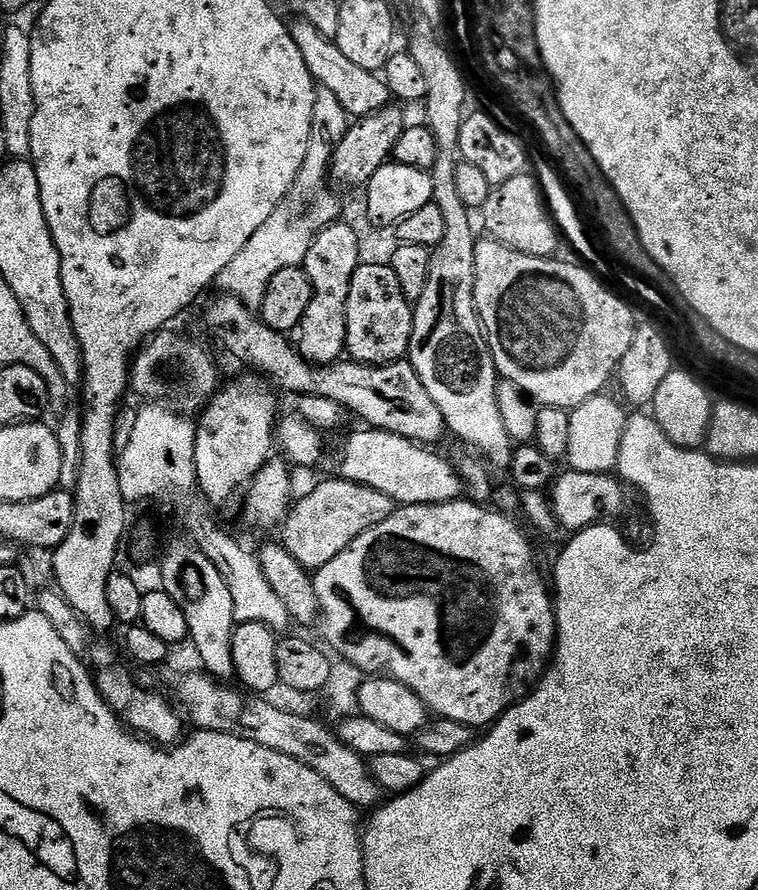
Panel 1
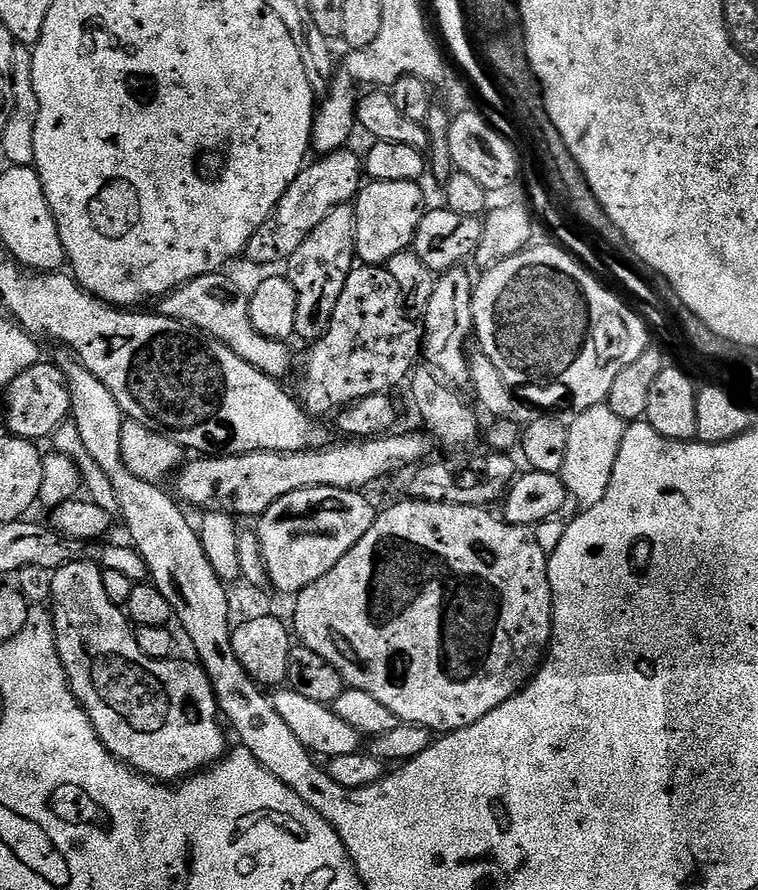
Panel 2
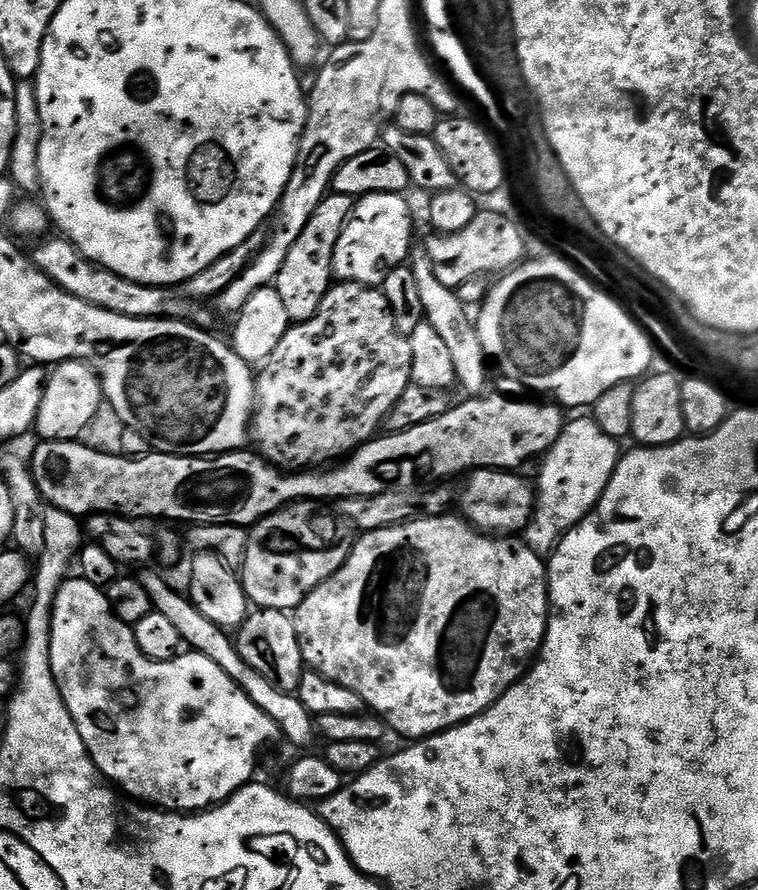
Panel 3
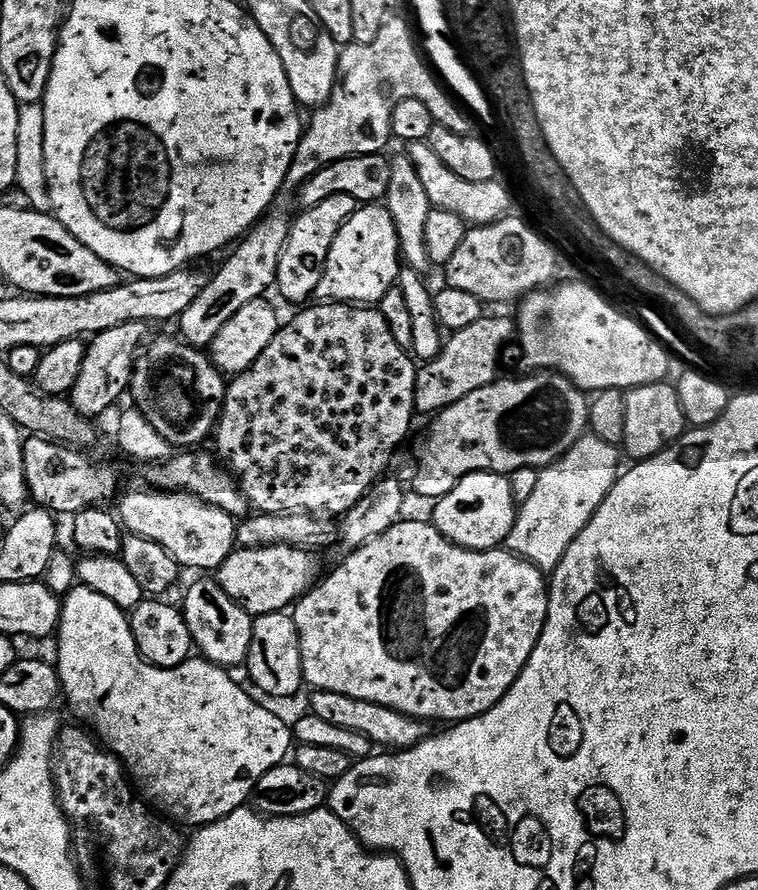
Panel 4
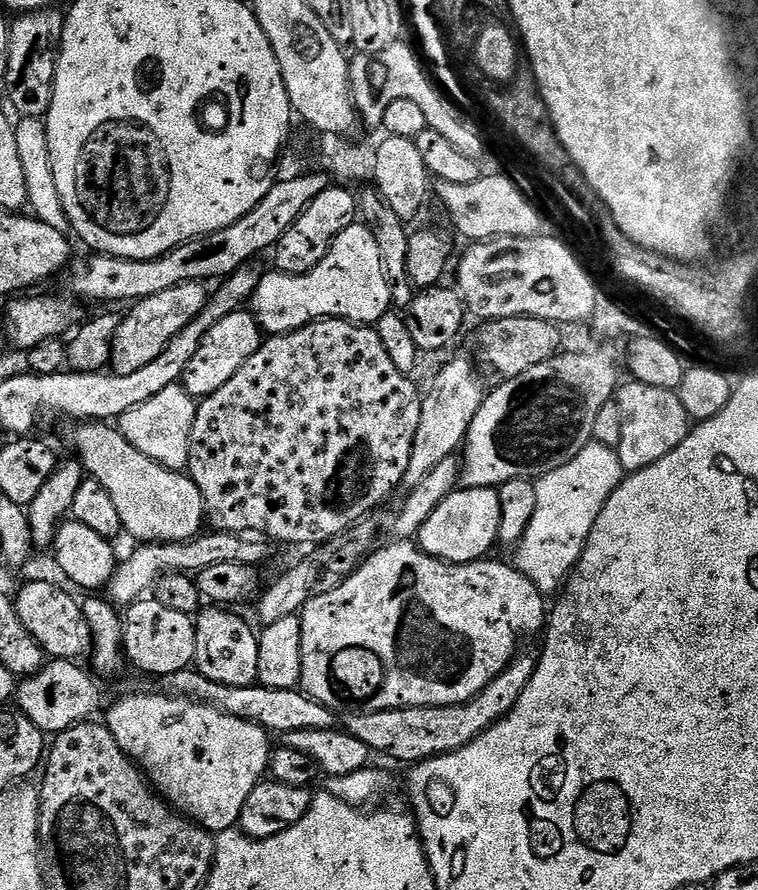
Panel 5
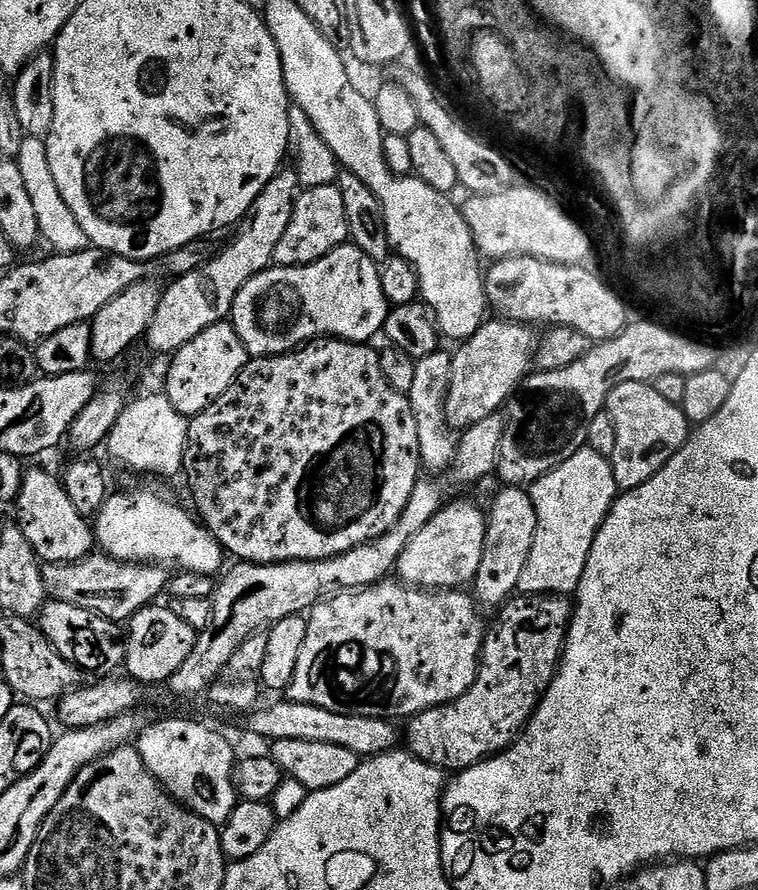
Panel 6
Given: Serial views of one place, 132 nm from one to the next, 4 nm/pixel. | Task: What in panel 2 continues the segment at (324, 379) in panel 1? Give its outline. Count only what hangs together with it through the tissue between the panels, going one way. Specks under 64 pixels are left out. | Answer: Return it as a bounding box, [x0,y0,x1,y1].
[159,272,292,381]

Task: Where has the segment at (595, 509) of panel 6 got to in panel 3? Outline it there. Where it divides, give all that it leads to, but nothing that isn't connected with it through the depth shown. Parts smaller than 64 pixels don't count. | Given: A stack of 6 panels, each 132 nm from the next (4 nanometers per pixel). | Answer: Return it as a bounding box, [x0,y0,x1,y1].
[522,419,622,554]

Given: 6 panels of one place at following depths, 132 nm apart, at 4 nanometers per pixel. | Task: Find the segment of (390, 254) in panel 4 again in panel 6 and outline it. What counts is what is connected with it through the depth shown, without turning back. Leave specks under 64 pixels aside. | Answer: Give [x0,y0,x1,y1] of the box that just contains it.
[230,242,389,358]

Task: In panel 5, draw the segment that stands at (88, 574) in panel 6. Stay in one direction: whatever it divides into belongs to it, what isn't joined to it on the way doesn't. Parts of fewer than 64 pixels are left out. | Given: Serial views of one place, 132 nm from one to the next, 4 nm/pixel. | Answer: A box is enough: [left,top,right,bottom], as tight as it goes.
[106,531,273,606]

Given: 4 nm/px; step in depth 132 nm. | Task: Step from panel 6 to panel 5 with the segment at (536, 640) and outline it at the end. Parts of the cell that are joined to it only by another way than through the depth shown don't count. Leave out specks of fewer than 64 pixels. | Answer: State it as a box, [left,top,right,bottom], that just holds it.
[343,655,537,766]

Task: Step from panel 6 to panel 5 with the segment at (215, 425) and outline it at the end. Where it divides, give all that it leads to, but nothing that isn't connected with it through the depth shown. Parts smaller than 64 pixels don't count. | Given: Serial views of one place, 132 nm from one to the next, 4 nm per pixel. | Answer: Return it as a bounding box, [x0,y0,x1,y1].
[186,320,422,546]

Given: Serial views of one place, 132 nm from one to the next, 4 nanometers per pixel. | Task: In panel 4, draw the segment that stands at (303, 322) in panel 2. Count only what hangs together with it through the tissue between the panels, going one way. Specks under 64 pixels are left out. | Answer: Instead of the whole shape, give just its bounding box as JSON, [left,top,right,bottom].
[274,194,358,306]

